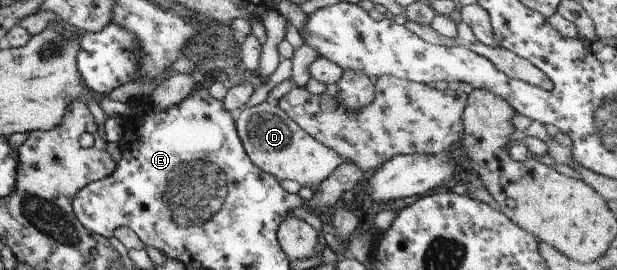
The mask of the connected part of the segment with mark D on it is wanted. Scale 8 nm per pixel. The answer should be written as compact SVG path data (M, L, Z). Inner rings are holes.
M266 100L252 107L241 107L234 121L244 154L261 172L280 180L295 180L301 187L313 187L325 180L342 160L319 141L311 138L279 106Z

